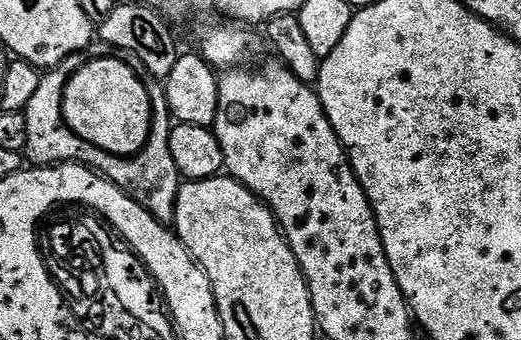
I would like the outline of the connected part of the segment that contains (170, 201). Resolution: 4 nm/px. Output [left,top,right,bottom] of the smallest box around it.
[25,42,181,226]

